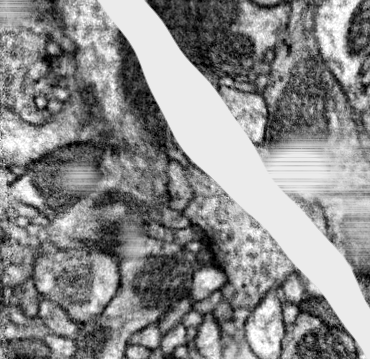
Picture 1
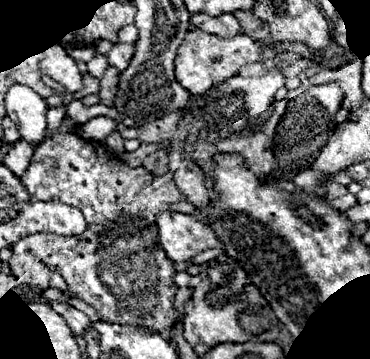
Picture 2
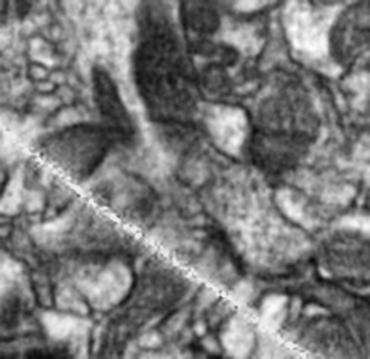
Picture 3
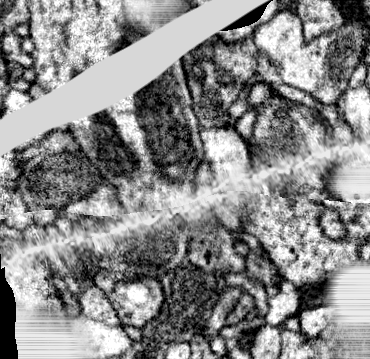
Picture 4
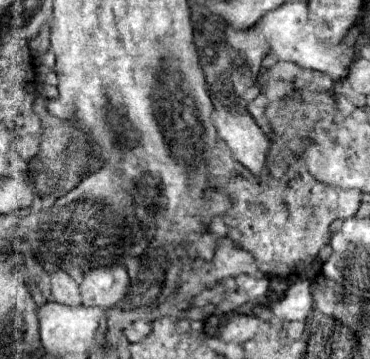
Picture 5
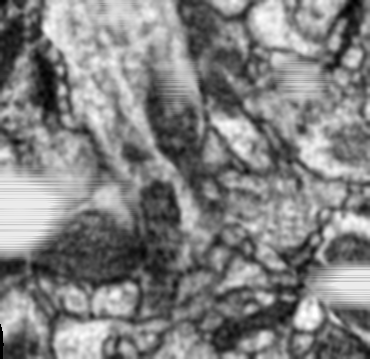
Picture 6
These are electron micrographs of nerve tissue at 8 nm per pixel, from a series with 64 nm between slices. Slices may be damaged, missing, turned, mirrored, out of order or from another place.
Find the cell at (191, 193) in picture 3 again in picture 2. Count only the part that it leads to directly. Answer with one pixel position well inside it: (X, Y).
(155, 164)

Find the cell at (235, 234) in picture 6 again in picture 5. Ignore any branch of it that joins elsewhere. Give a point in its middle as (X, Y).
(218, 228)

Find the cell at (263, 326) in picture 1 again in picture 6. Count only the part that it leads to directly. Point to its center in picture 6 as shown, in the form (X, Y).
(309, 316)

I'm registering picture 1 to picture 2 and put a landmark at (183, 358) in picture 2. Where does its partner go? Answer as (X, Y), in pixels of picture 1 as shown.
(298, 12)

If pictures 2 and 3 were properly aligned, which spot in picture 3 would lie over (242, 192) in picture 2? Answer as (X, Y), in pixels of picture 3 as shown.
(151, 135)

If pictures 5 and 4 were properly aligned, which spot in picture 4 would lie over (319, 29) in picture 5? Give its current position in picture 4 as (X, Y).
(305, 45)

